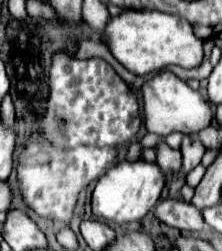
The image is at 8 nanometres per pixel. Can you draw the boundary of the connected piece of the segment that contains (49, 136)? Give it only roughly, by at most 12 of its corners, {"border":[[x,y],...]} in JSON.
{"border":[[56,54],[24,204],[70,222],[140,124],[108,62]]}

